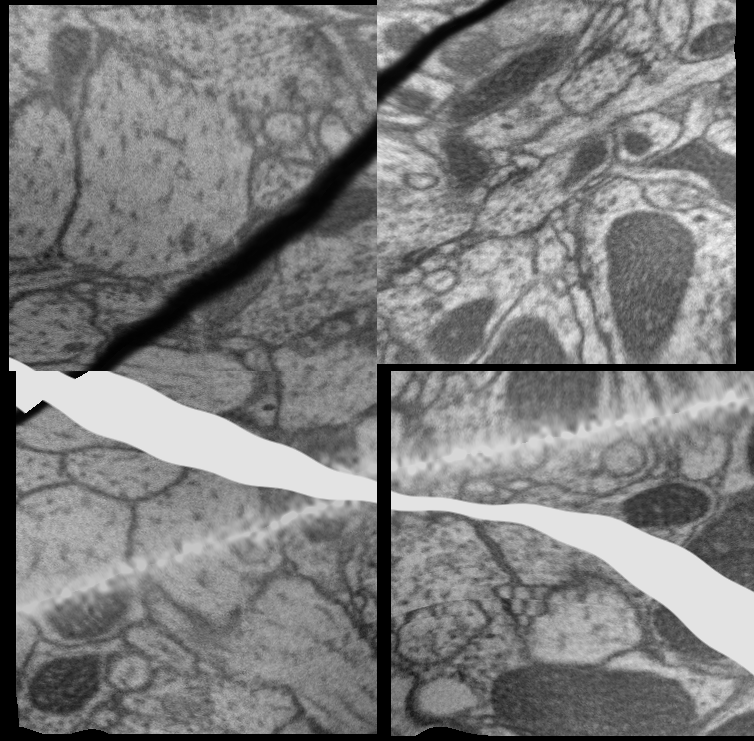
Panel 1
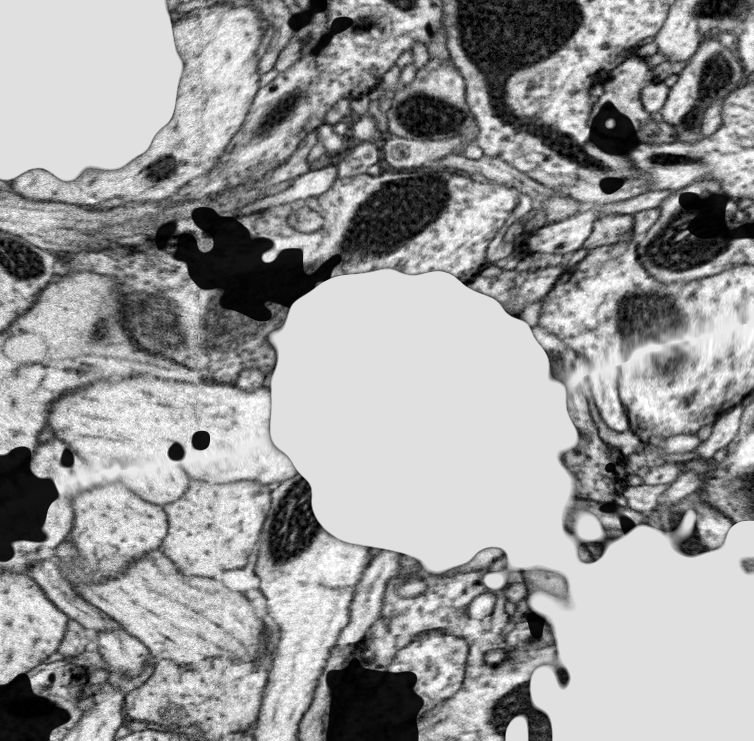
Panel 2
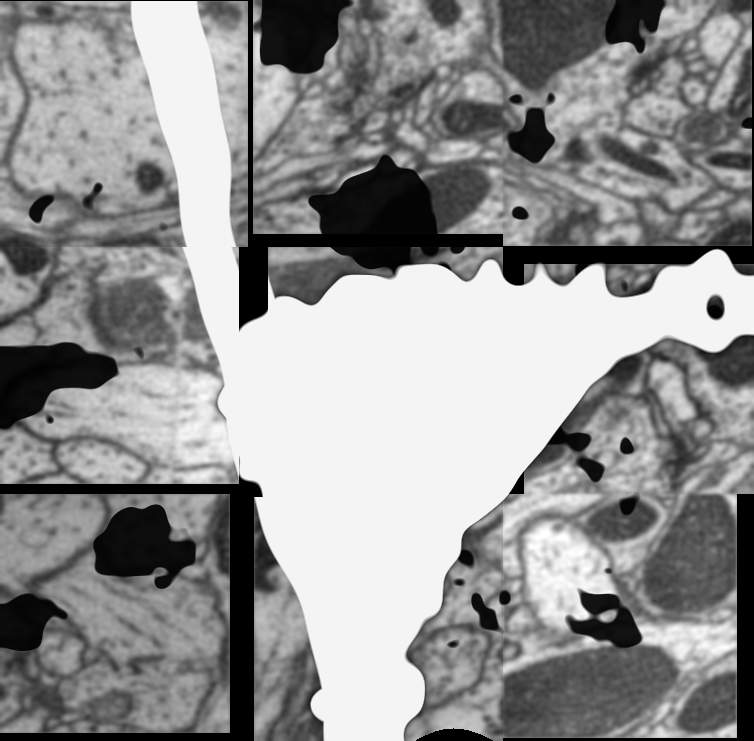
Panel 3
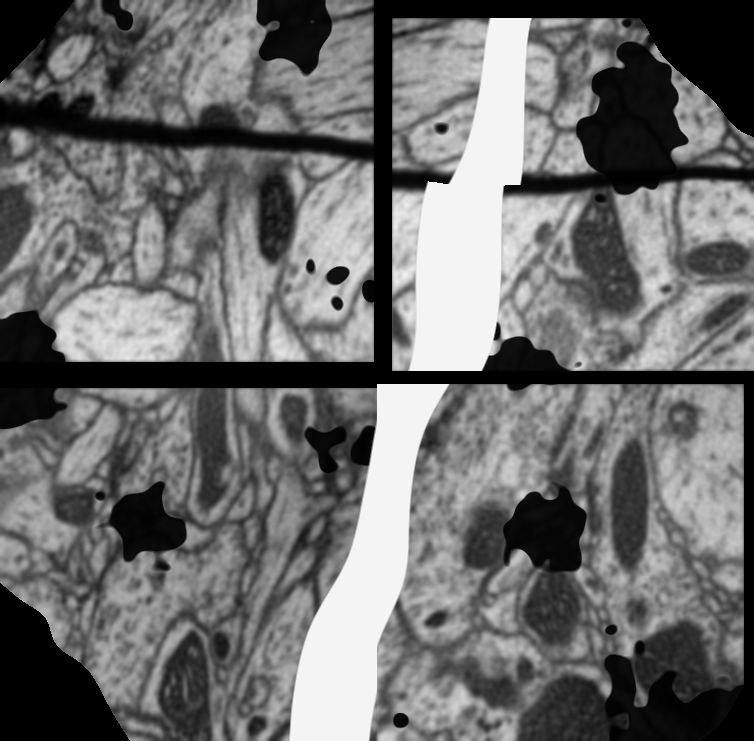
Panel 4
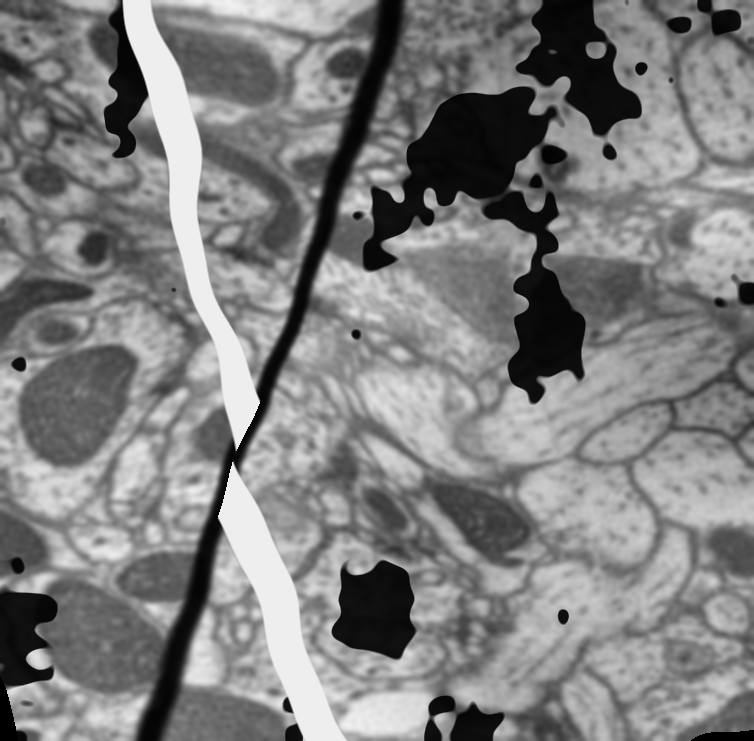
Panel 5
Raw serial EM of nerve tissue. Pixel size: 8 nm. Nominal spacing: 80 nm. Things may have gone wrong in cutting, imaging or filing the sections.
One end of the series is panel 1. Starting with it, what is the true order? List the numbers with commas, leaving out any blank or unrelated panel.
1, 5, 3, 2, 4

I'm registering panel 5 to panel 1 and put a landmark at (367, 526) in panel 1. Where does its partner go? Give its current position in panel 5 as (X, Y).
(451, 547)

